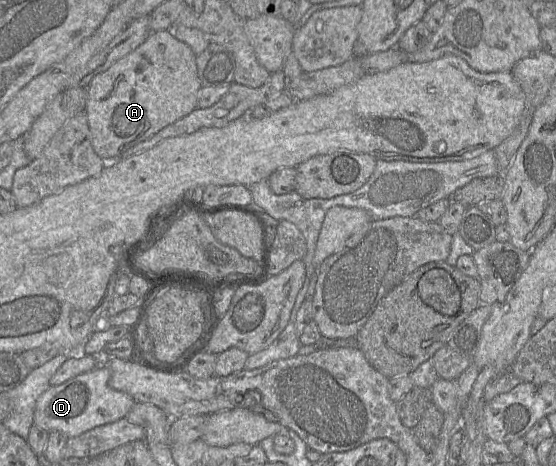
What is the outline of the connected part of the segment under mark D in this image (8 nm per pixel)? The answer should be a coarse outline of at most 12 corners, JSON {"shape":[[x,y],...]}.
{"shape":[[95,367],[36,401],[33,424],[69,438],[126,417],[135,400]]}

